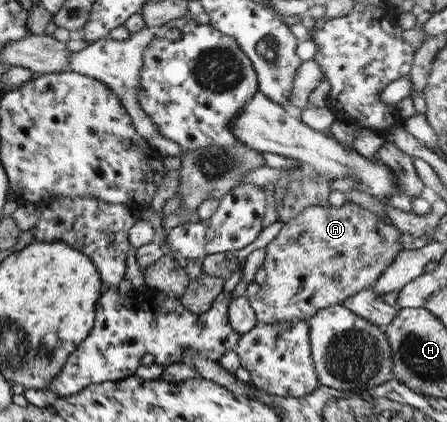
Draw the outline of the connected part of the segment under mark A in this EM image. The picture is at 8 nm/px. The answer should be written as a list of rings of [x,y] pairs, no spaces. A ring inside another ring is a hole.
[[[344,202],[338,208],[329,204],[307,206],[296,217],[286,220],[277,235],[266,243],[262,269],[266,272],[259,291],[249,298],[248,304],[254,310],[257,324],[306,321],[320,308],[341,305],[349,296],[372,287],[381,272],[393,264],[395,253],[400,251],[398,236],[401,234],[391,224],[378,219],[376,214],[358,204]]]

